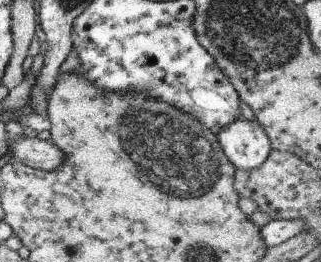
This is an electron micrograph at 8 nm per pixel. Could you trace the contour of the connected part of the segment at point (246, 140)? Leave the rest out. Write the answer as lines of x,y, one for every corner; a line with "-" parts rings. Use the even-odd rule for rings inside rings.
240,117
223,127
216,136
227,159
236,169
257,169
272,150
265,129
256,120

